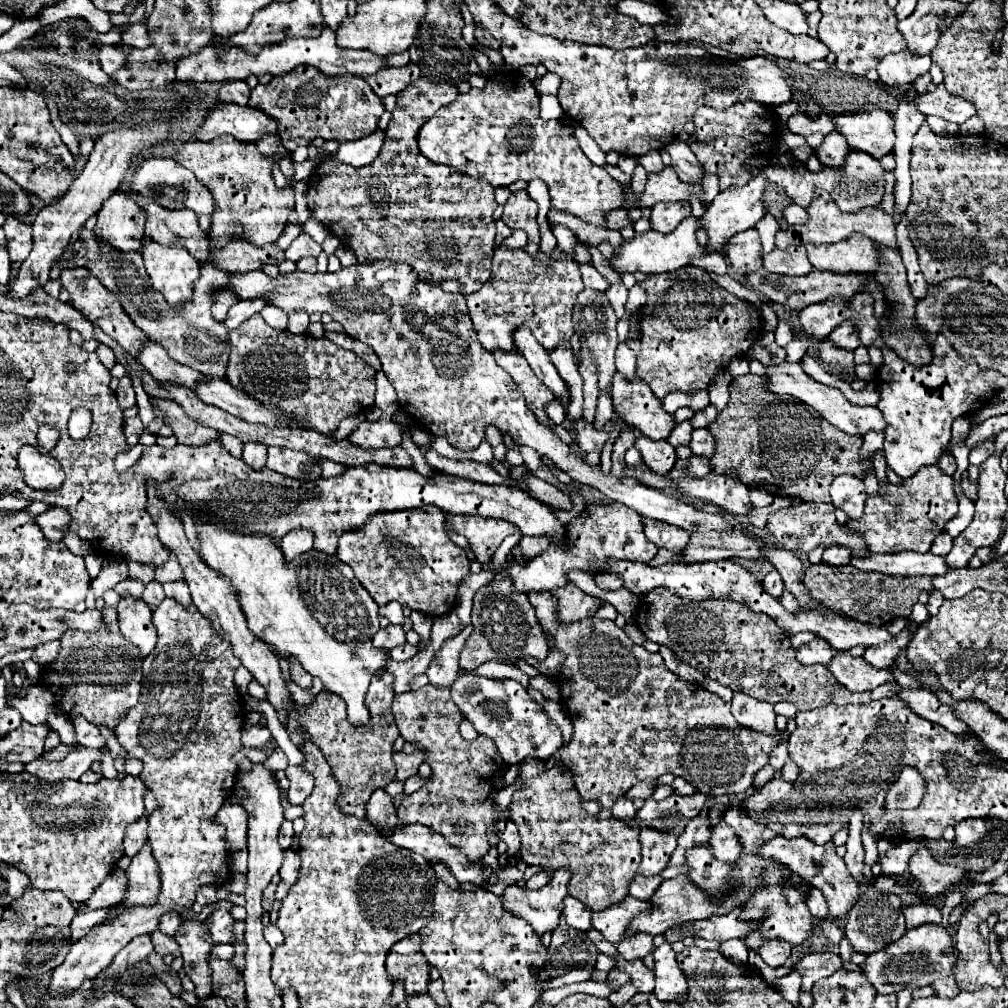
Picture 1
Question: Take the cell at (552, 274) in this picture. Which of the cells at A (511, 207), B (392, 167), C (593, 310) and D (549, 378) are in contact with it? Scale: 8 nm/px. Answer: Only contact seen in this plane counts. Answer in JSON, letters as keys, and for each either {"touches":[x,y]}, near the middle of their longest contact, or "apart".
{"A":{"touches":[529,252]},"B":{"touches":[489,276]},"C":{"touches":[574,308]},"D":{"touches":[532,336]}}

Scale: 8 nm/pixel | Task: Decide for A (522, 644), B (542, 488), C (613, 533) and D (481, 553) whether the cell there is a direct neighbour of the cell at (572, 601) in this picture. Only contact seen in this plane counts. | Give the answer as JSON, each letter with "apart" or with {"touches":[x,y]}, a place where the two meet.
{"A":"apart","B":"apart","C":{"touches":[560,586]},"D":"apart"}

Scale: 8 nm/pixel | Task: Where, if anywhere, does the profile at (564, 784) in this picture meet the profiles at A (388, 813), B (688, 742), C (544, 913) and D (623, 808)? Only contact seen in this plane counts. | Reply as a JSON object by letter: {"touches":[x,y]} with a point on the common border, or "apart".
{"A":"apart","B":{"touches":[575,785]},"C":{"touches":[569,880]},"D":{"touches":[620,819]}}

